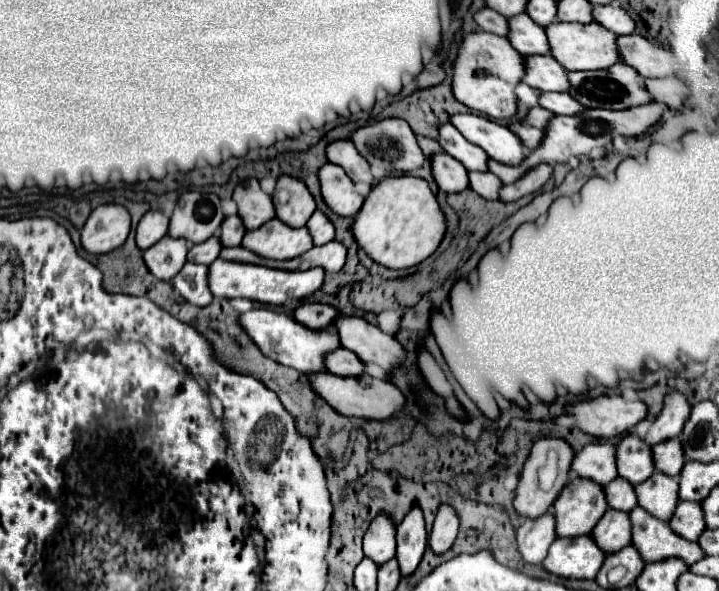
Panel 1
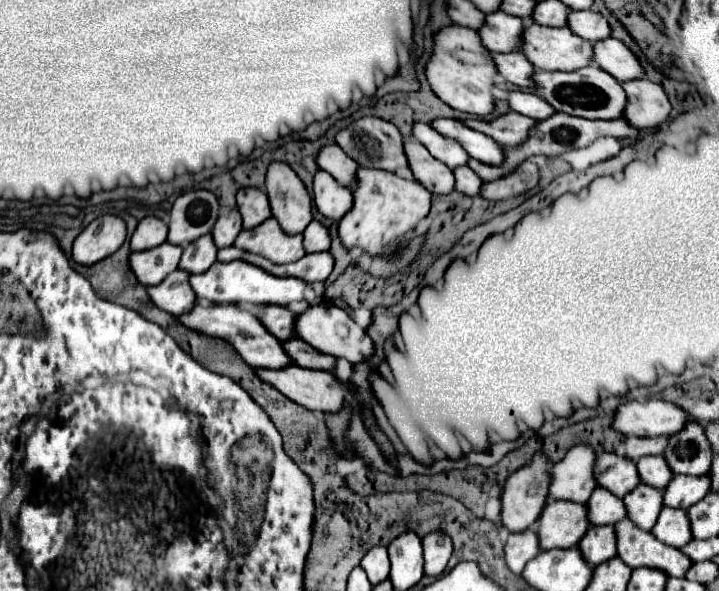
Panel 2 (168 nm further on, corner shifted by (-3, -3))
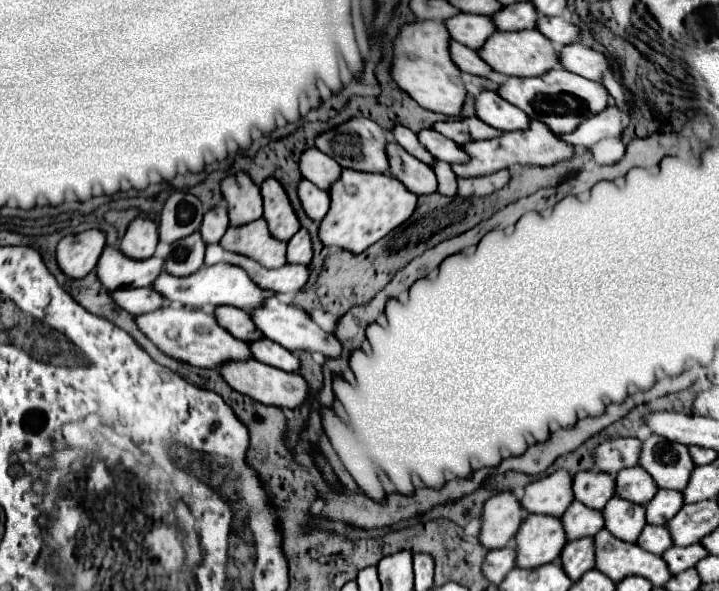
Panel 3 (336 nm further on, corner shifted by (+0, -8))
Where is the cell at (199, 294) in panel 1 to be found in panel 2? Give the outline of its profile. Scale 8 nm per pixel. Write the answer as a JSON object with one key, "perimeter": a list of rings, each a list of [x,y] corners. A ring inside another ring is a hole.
{"perimeter":[[[178,269],[170,273],[162,283],[146,287],[150,301],[170,315],[188,313],[196,301],[196,295],[188,285],[188,275],[190,273]]]}

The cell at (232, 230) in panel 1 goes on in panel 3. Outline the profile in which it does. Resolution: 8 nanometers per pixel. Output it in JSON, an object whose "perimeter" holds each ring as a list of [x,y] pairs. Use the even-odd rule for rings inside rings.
{"perimeter":[[[215,206],[213,210],[207,212],[207,216],[203,216],[203,228],[201,228],[201,236],[205,240],[205,244],[219,244],[221,238],[225,236],[229,228],[229,214],[225,206]]]}

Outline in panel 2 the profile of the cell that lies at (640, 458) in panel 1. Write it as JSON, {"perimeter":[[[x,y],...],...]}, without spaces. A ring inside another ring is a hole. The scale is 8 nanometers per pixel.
{"perimeter":[[[600,453],[596,457],[594,479],[598,479],[598,487],[618,497],[624,497],[640,483],[636,465],[630,459],[614,453]]]}

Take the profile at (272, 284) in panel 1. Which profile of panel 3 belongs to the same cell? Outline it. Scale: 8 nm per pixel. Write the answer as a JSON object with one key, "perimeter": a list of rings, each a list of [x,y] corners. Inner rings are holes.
{"perimeter":[[[215,264],[215,266],[203,266],[199,272],[195,272],[195,276],[185,276],[185,278],[177,278],[171,276],[167,272],[163,272],[159,276],[159,280],[155,280],[153,288],[165,296],[165,306],[173,306],[173,308],[185,308],[185,310],[203,310],[205,314],[213,314],[214,310],[221,304],[243,304],[237,308],[245,308],[245,310],[253,310],[259,306],[253,304],[263,304],[267,302],[271,296],[275,296],[273,290],[263,290],[261,286],[257,286],[247,272],[243,272],[243,268],[233,266],[233,264]]]}

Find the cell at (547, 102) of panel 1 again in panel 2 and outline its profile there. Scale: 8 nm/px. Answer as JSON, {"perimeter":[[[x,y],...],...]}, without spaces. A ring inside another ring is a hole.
{"perimeter":[[[508,91],[508,107],[520,115],[532,117],[536,121],[548,119],[550,115],[554,115],[556,111],[542,101],[538,95],[534,93],[526,93],[526,91]]]}

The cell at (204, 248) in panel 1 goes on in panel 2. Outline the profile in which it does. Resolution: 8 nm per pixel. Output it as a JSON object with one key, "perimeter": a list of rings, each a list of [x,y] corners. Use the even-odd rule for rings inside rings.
{"perimeter":[[[202,235],[202,239],[196,239],[194,243],[184,247],[178,269],[188,273],[208,271],[210,265],[216,261],[216,253],[218,253],[218,247],[214,245],[212,235]]]}

